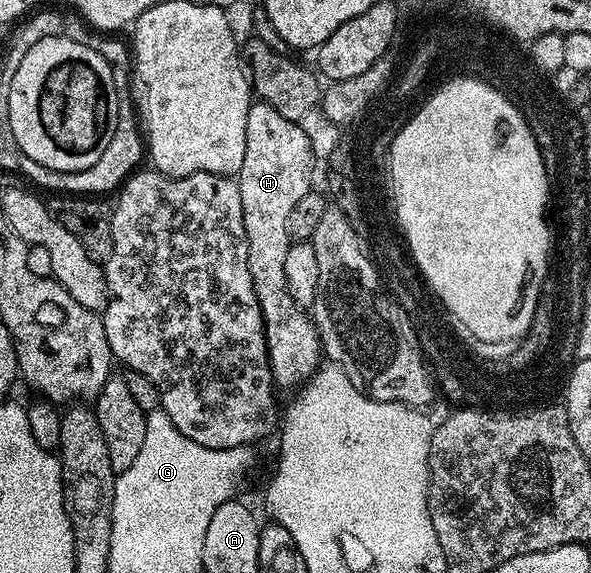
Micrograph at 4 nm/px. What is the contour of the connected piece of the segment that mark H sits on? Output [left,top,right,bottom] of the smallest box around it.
[236,102,323,389]

